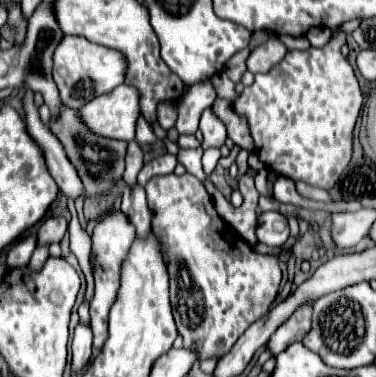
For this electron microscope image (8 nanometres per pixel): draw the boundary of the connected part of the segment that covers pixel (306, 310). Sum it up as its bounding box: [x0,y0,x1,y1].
[267,305,311,357]

